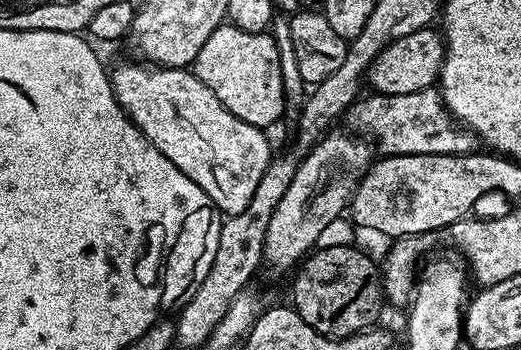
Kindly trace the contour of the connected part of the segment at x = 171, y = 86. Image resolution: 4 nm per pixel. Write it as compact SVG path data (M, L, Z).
M136 60L112 66L113 90L121 108L133 118L144 137L187 179L199 183L222 214L243 211L267 171L271 150L266 130L251 123L243 123L239 115L231 115L207 83L199 80L188 68L166 69Z

